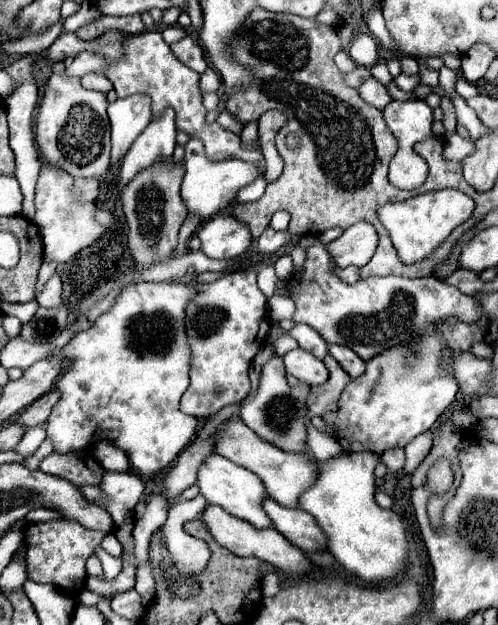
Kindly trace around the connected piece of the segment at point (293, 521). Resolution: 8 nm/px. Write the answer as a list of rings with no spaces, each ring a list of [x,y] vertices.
[[[264,498],[262,508],[272,520],[272,526],[294,546],[302,550],[320,550],[326,548],[326,536],[320,532],[320,526],[314,524],[312,516],[306,512],[300,512],[298,508],[286,508],[278,502]]]

